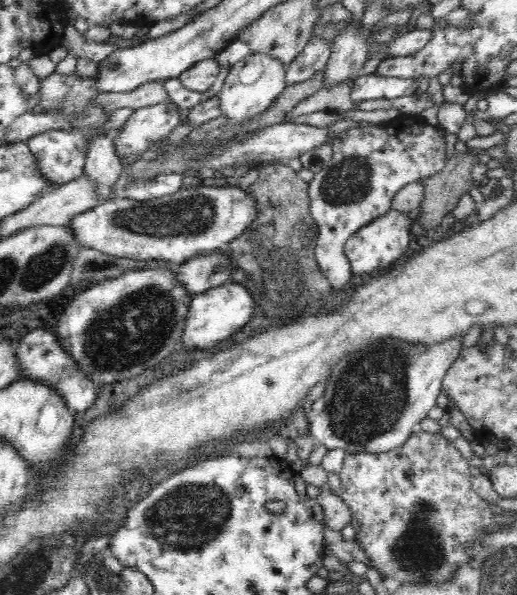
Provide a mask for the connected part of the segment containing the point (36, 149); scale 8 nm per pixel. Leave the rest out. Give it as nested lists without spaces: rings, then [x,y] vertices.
[[[61,129],[36,134],[26,144],[35,155],[43,176],[51,181],[49,188],[53,188],[84,173],[89,140],[90,132]]]

